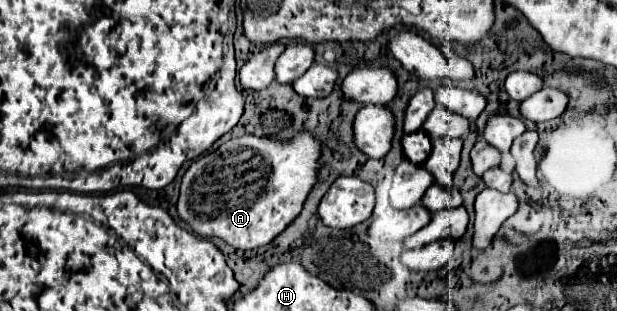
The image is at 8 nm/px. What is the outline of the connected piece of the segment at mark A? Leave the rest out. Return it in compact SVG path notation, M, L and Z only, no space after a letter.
M306 129L286 141L244 135L198 157L180 183L178 215L200 237L218 237L236 249L256 249L278 237L302 211L320 173L322 143Z

